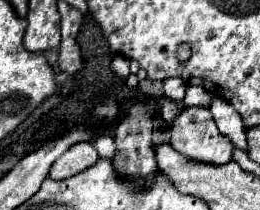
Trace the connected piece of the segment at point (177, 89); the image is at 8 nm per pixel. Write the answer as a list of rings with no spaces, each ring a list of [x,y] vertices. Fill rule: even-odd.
[[[164,79],[164,81],[162,81],[162,89],[164,89],[166,97],[176,99],[176,101],[182,101],[182,99],[184,99],[186,83],[184,83],[182,79]]]

